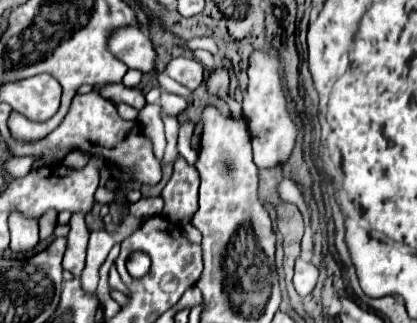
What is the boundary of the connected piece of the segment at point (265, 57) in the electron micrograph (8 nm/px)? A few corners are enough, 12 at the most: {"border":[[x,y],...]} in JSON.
{"border":[[254,50],[242,106],[258,168],[284,166],[298,126],[280,60]]}

